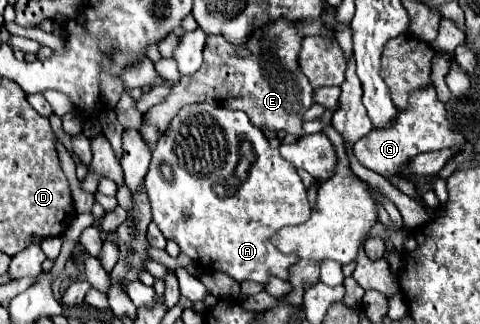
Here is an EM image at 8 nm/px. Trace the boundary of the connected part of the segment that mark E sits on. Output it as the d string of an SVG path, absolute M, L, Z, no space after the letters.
M280 19L270 23L262 29L256 29L248 43L242 47L234 47L226 43L220 35L206 37L206 51L202 67L188 77L182 77L170 95L160 103L154 105L142 121L142 139L154 147L162 133L168 129L170 119L190 103L212 103L226 109L244 111L256 127L270 127L270 129L284 129L298 139L304 137L302 129L302 115L314 103L314 89L306 81L304 73L298 67L298 53L300 53L302 35L298 35L292 21Z

